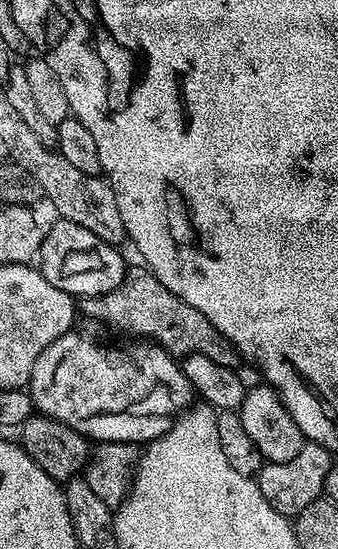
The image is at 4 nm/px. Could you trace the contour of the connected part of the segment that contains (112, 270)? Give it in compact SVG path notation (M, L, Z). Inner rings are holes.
M59 220L56 225L43 234L43 245L38 260L43 261L41 272L53 287L71 294L76 299L100 297L113 291L123 282L123 257L114 245L105 243L93 231L77 227L72 221Z

